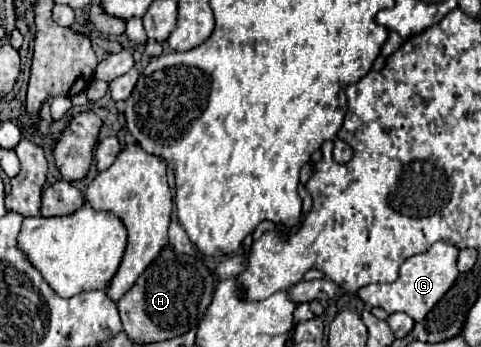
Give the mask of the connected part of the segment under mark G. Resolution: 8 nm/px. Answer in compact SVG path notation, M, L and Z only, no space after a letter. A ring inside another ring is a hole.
M436 241L426 253L406 259L402 263L398 279L394 283L364 285L358 291L358 297L370 307L382 307L388 313L402 311L402 313L408 313L414 321L420 321L420 319L424 319L424 315L428 315L428 311L432 311L432 307L444 297L444 293L456 281L456 277L458 277L456 259L458 259L458 249L452 243Z

